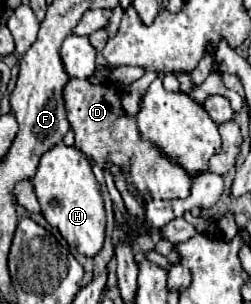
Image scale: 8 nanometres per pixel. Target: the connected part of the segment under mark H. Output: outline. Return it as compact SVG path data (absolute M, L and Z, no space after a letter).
M60 142L40 156L38 170L30 182L34 186L46 222L58 228L62 238L70 246L76 246L80 254L96 256L104 244L106 214L100 184L96 182L86 156L74 146L66 146Z

